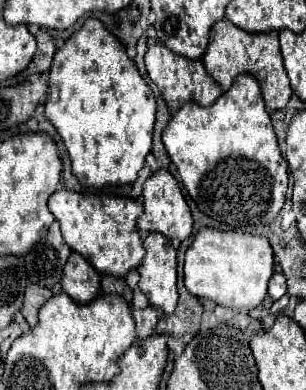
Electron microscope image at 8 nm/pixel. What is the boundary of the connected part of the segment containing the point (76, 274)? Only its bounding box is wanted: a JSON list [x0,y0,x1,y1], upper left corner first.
[60,252,100,304]

